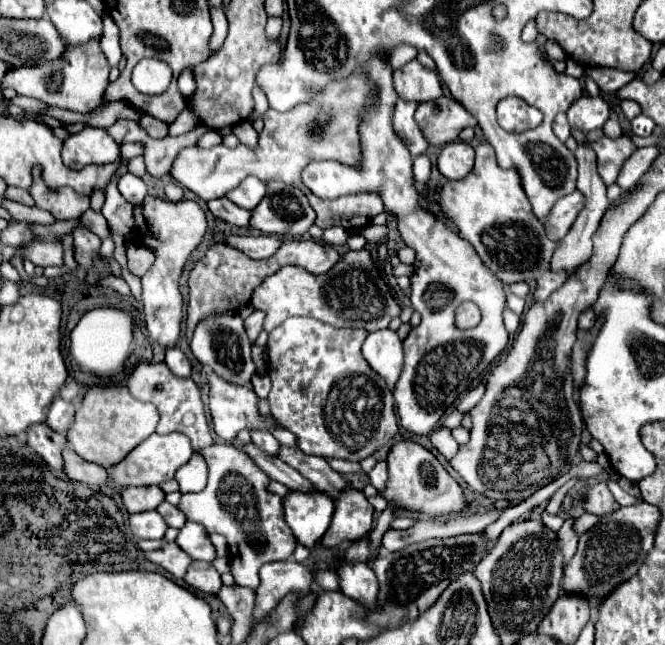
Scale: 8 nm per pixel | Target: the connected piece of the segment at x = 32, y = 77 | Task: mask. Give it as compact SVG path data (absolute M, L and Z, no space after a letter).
M87 41L85 45L65 45L65 53L57 61L45 61L31 67L11 67L5 73L3 89L11 87L17 95L33 97L47 105L57 105L75 113L89 113L103 105L103 93L109 81L109 63L101 53L99 41Z

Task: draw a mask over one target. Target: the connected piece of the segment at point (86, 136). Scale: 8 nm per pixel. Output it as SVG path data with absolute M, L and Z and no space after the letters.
M85 127L81 133L69 135L63 141L63 163L69 169L83 169L87 165L107 165L121 159L119 143L107 133L107 129Z

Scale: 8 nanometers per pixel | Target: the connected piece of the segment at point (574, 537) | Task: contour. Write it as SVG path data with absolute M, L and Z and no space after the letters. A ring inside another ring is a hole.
M571 517L571 519L567 519L565 523L563 523L563 527L559 529L559 539L561 539L561 551L563 551L563 559L565 559L565 563L573 557L573 553L575 553L575 549L577 549L577 541L579 541L579 535L577 535L577 531L573 529L573 523L575 523L575 517Z

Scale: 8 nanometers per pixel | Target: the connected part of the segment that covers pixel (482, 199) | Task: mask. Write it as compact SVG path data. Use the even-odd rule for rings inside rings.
M489 143L477 145L475 167L465 179L447 181L439 189L439 205L443 215L459 229L459 235L475 247L483 265L487 265L487 269L491 269L505 285L533 279L539 283L539 289L531 291L533 301L545 301L565 283L565 273L553 273L549 269L549 257L557 245L547 239L543 223L531 211L531 203L521 189L517 171L497 167Z

